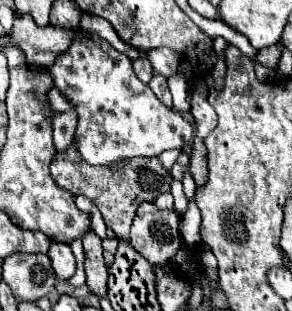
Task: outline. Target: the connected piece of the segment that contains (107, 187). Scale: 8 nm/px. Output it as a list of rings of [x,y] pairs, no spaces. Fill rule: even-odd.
[[[67,147],[65,151],[57,151],[51,161],[51,177],[59,187],[65,187],[73,195],[89,197],[103,215],[107,227],[111,227],[117,239],[127,241],[129,227],[137,213],[139,203],[155,201],[161,193],[171,191],[173,175],[163,167],[159,157],[155,159],[127,159],[127,163],[119,163],[119,167],[91,167],[79,159],[79,151],[75,147]]]

